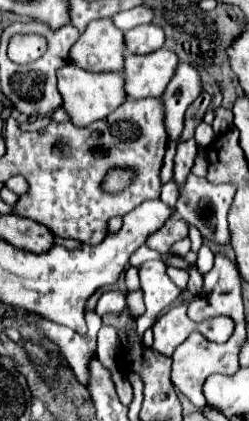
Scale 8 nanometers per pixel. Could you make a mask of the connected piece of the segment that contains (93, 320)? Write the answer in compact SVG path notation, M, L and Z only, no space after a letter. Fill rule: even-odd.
M86 309L86 319L86 335L79 335L70 328L46 319L38 320L38 327L47 337L58 343L60 353L64 355L82 385L88 385L88 365L96 357L96 333L102 326L102 319L94 309Z

